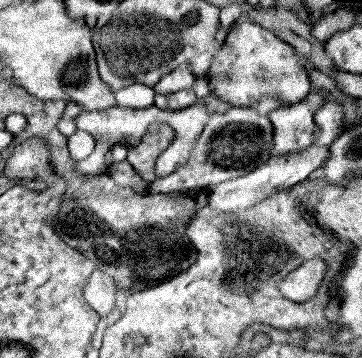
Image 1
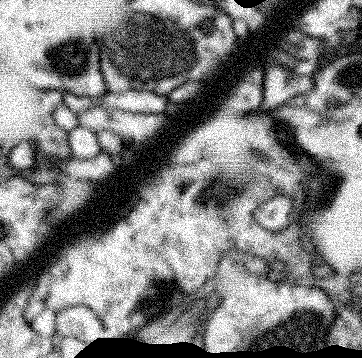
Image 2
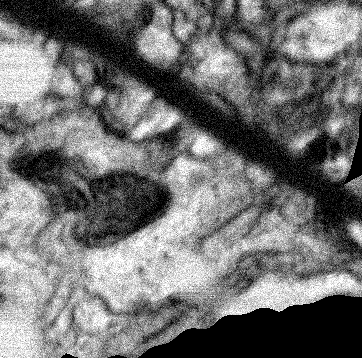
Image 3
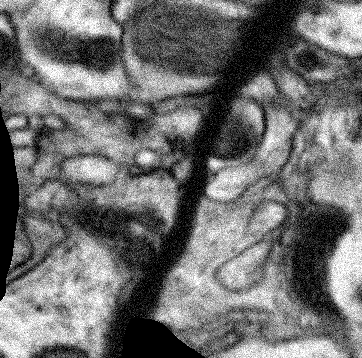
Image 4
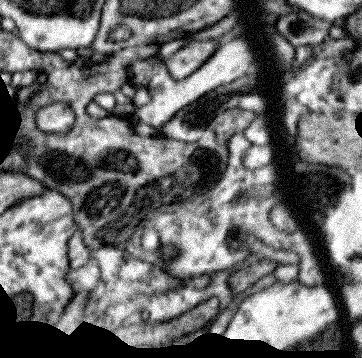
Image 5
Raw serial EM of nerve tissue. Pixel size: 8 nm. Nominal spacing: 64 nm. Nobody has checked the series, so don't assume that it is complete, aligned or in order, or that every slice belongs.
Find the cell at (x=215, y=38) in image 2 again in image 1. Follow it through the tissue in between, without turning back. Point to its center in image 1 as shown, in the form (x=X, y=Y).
(x=151, y=33)

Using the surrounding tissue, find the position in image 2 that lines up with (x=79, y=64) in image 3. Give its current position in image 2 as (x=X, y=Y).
(x=100, y=132)

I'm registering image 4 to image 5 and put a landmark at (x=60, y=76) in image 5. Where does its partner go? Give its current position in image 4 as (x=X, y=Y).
(x=90, y=128)

